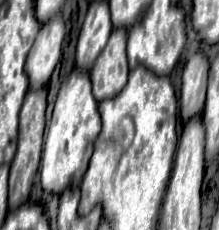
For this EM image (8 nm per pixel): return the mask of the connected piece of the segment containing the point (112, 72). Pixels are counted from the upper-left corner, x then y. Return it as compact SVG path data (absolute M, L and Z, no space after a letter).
M115 28L109 36L107 46L95 60L91 68L91 84L93 84L93 96L97 102L117 96L125 82L127 82L127 58L125 58L125 42L127 42L127 30Z

